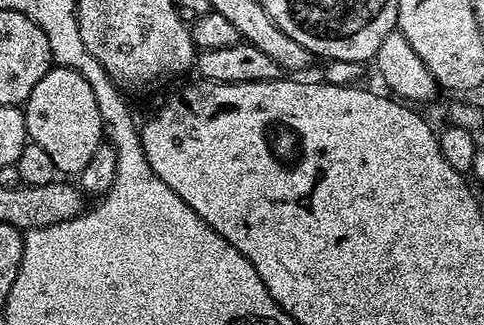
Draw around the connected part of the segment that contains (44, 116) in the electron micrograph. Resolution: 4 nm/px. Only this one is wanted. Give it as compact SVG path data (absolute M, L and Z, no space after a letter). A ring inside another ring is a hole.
M51 66L50 71L36 81L24 110L29 142L41 145L63 176L77 177L104 141L96 93L92 93L92 85L70 67Z

